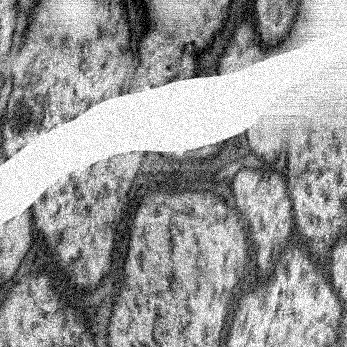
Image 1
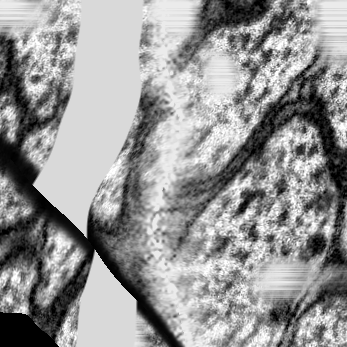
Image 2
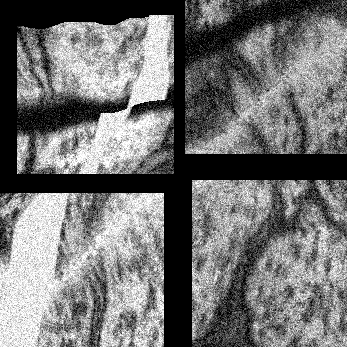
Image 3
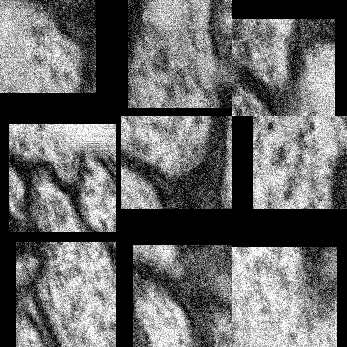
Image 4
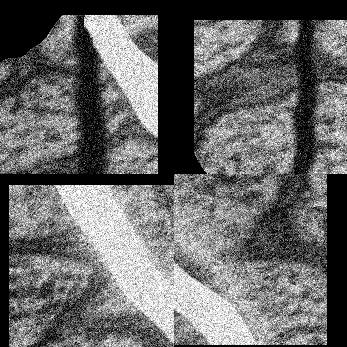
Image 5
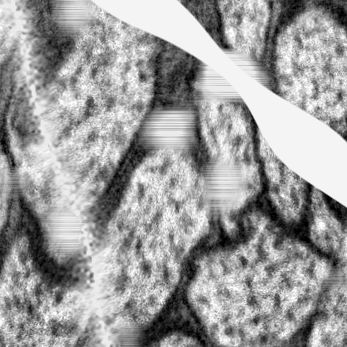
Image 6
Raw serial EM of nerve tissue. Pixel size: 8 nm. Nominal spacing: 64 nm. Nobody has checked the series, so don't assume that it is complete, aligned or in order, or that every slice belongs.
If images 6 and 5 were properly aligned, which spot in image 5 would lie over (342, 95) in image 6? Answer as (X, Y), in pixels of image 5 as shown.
(63, 91)

